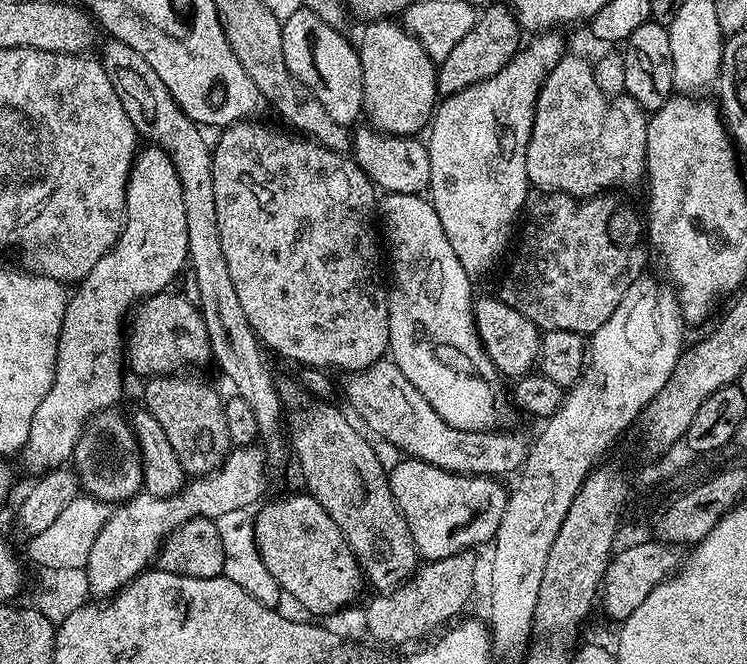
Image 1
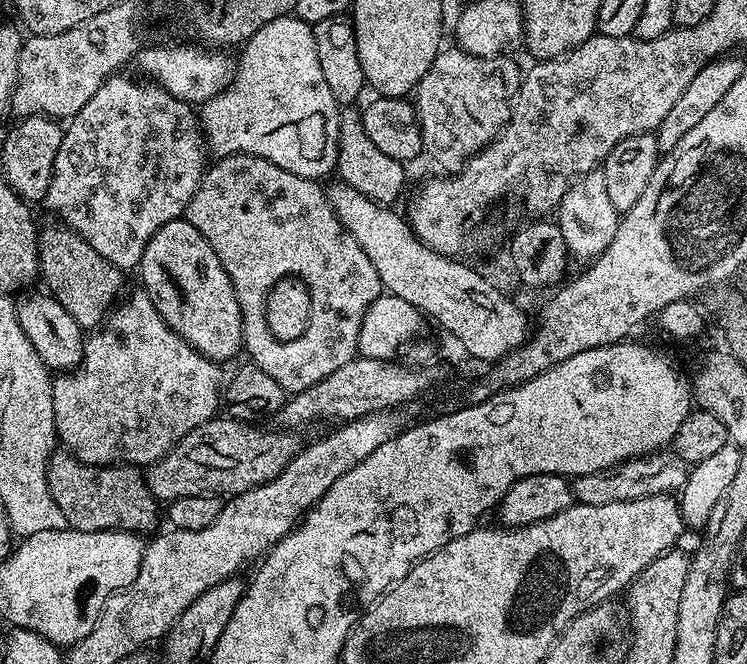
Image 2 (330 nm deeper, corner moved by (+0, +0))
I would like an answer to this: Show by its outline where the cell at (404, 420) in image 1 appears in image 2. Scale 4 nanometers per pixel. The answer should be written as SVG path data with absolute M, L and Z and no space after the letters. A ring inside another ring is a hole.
M675 450L649 452L635 460L623 460L612 468L605 468L603 472L575 477L571 481L572 495L581 504L606 506L606 502L626 502L634 498L676 494L688 480L689 471L690 465Z

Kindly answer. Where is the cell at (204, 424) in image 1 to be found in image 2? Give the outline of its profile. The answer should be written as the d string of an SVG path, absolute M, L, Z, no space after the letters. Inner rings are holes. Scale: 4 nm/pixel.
M55 222L49 228L41 227L38 232L40 254L40 276L43 287L74 317L74 322L85 330L95 330L103 325L114 305L121 299L125 273L114 266L90 242L86 242L72 228Z

